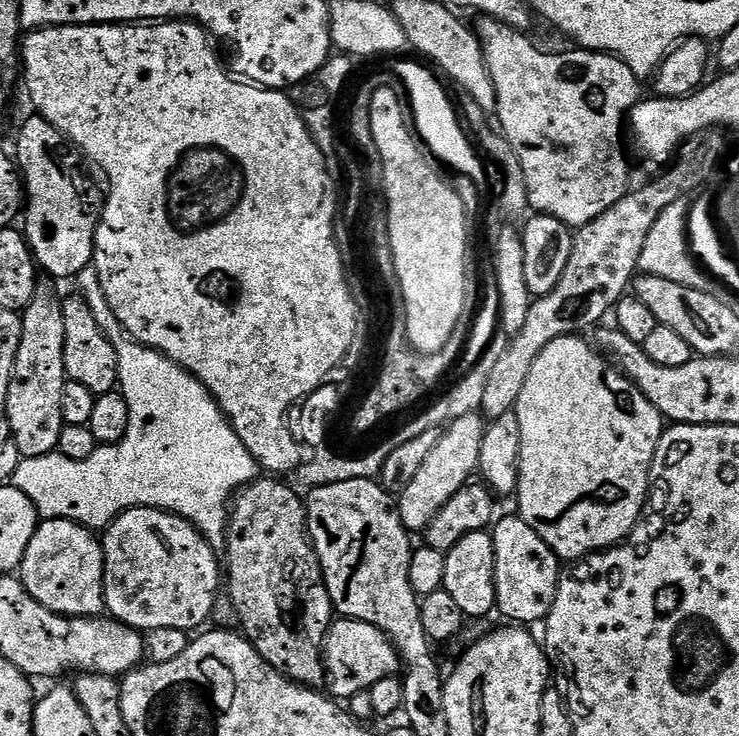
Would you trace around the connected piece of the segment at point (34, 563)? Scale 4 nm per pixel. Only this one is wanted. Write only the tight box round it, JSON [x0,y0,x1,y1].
[18,520,104,617]

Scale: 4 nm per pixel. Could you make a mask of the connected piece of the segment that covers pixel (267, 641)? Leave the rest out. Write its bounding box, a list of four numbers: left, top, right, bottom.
[226,478,334,689]

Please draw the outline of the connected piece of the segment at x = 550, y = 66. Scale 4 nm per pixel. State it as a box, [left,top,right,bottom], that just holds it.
[474,18,642,230]

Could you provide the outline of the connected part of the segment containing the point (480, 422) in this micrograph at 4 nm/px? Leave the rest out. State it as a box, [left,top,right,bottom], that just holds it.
[398,414,486,534]

